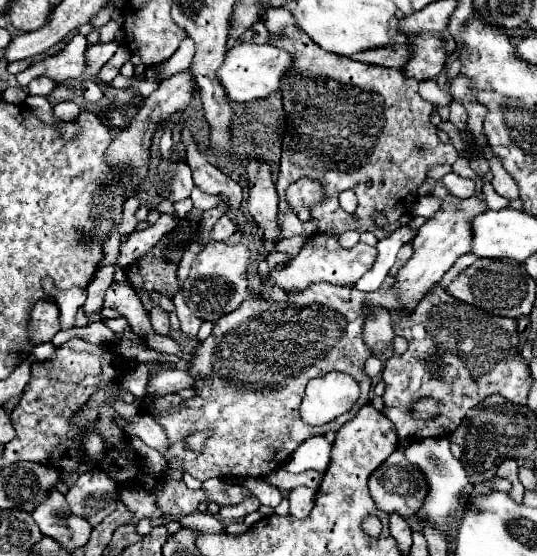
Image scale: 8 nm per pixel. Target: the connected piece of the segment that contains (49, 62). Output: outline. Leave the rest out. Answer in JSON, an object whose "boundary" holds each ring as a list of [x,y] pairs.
{"boundary":[[[75,34],[73,40],[65,46],[63,52],[47,57],[35,66],[29,66],[27,70],[17,74],[19,86],[27,86],[33,78],[47,76],[56,83],[79,80],[83,72],[87,70],[87,58],[85,58],[85,36]]]}

